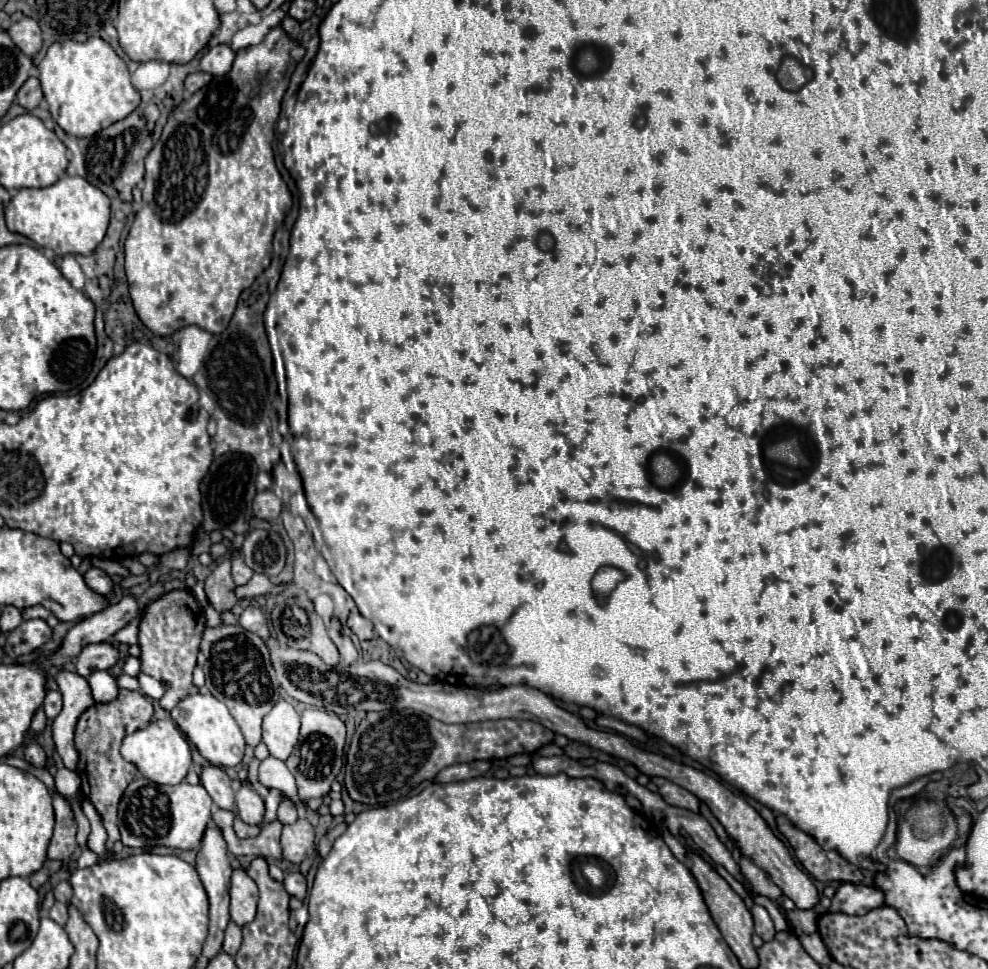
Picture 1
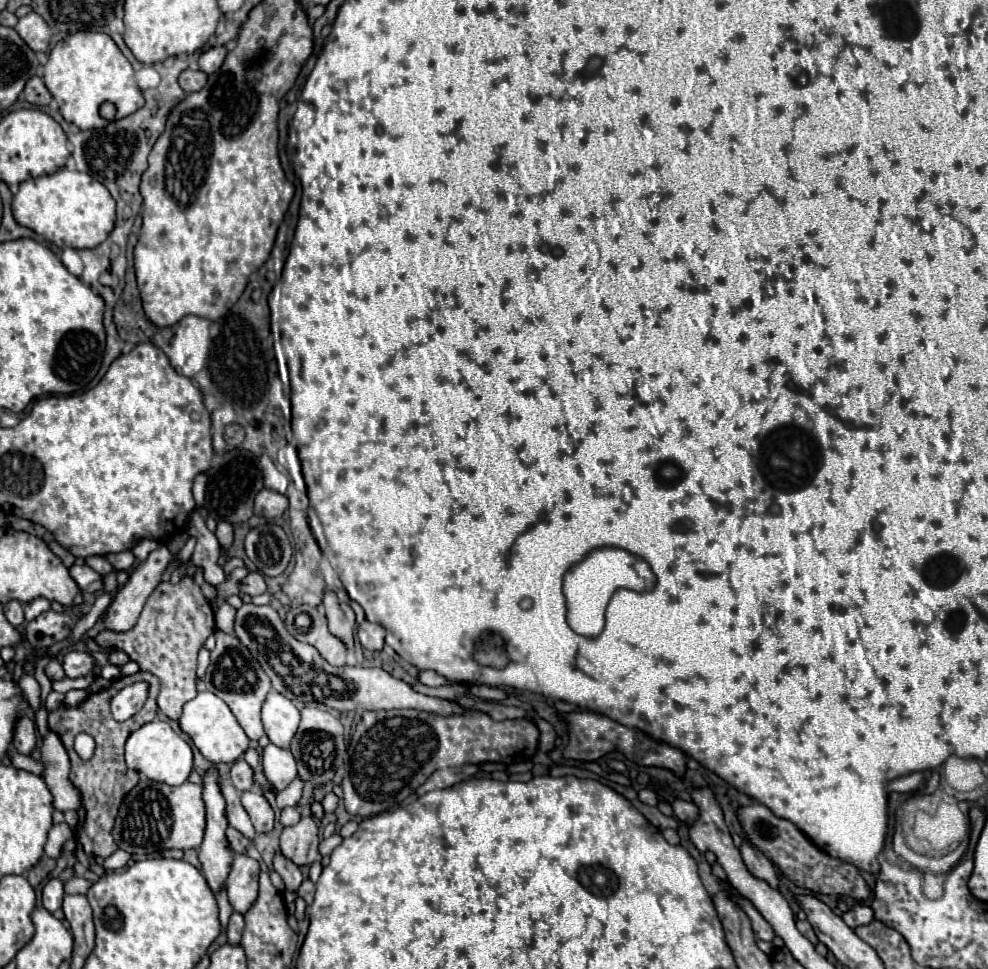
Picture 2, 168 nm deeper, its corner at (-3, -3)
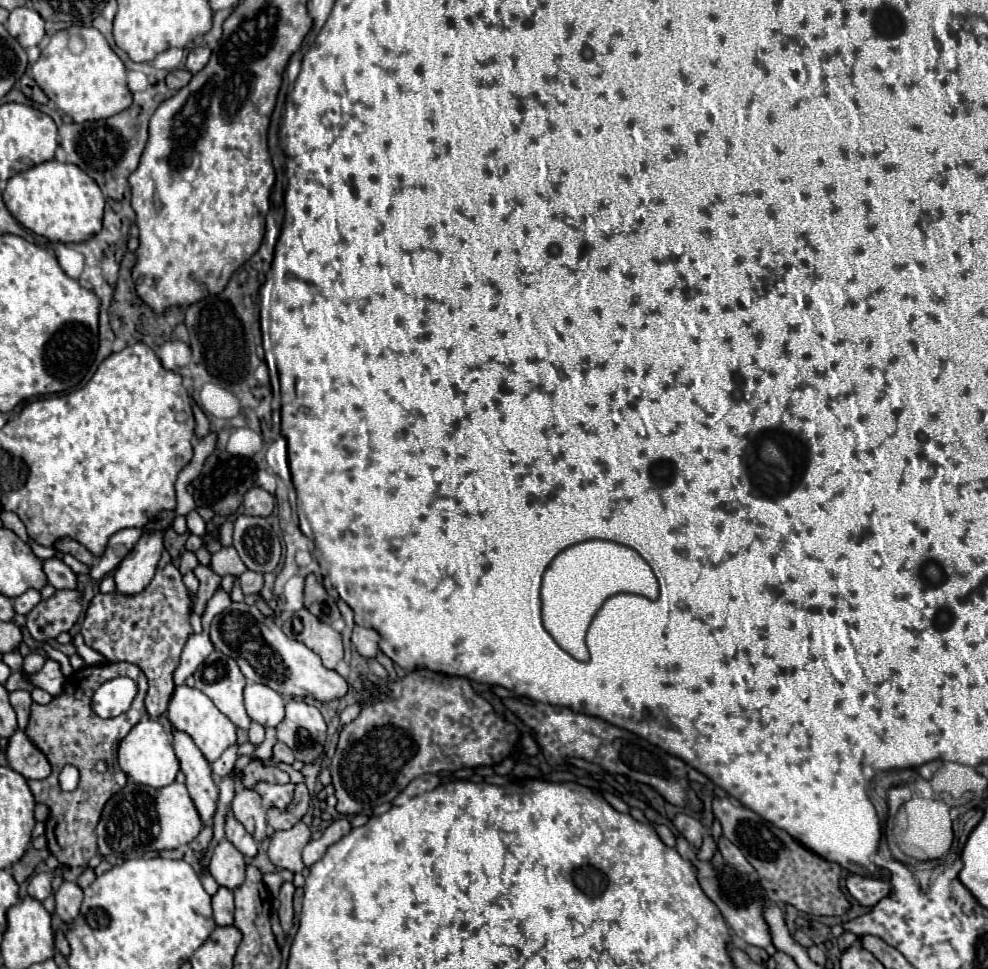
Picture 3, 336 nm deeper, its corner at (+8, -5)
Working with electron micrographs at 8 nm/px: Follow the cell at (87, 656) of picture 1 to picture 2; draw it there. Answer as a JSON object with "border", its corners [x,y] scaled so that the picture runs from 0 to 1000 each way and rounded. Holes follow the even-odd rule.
{"border":[[[68,672],[64,678],[64,692],[66,699],[78,701],[84,697],[90,697],[96,688],[96,680],[90,674],[84,672]]]}

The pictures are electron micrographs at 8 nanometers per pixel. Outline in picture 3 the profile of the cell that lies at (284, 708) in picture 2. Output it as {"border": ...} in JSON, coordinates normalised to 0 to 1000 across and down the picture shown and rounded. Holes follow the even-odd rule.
{"border":[[[249,707],[247,728],[255,744],[263,746],[267,752],[281,750],[287,742],[287,723],[285,719],[267,707]]]}

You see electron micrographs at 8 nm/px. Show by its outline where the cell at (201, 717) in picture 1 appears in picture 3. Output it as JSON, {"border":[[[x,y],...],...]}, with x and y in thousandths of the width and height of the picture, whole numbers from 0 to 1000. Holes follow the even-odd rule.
{"border":[[[188,707],[178,709],[168,738],[178,754],[188,756],[198,767],[198,771],[204,775],[204,779],[209,781],[211,787],[217,787],[231,771],[235,771],[239,767],[239,750],[235,748],[235,744],[229,738],[225,738],[221,734],[221,730],[202,711],[188,709]]]}

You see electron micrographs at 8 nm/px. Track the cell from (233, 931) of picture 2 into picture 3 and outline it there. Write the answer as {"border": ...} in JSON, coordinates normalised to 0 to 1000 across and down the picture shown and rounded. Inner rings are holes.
{"border":[[[229,915],[221,917],[221,922],[215,926],[215,938],[221,957],[237,955],[237,924],[233,917]]]}

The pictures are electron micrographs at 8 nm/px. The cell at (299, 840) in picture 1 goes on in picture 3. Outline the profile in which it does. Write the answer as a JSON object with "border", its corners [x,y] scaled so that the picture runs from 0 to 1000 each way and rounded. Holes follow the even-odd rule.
{"border":[[[304,847],[296,856],[277,858],[271,872],[271,884],[281,897],[306,901],[306,876],[314,868],[314,856]]]}

